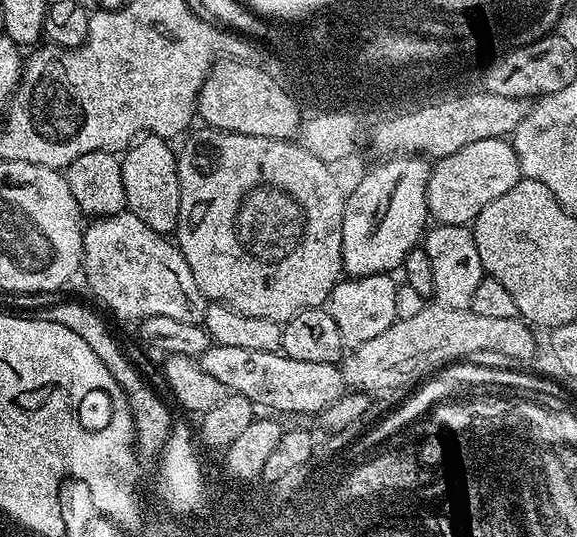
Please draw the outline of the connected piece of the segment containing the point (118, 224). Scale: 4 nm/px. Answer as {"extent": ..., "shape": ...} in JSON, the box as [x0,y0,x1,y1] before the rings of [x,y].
{"extent":[81,213,209,324],"shape":[[[130,213],[104,215],[86,224],[81,275],[87,278],[92,293],[119,319],[173,317],[173,321],[202,324],[207,312],[209,301],[197,289],[178,246]]]}

